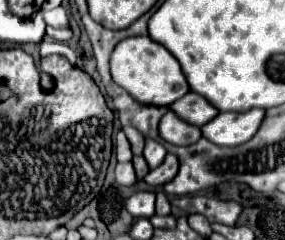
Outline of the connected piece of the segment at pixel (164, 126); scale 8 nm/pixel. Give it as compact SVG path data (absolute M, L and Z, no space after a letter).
M167 110L167 114L159 122L159 136L169 144L189 146L201 138L201 132L197 126L183 122L175 112Z

